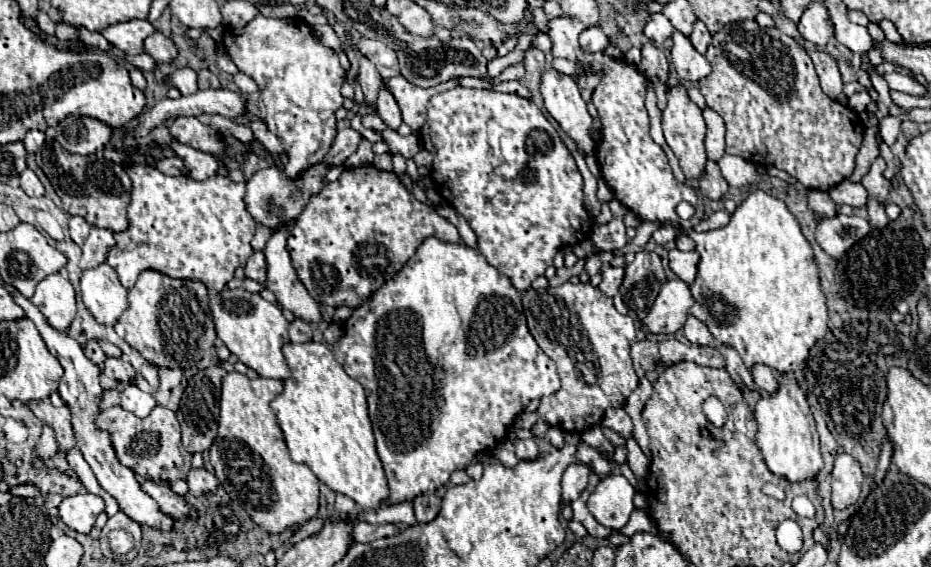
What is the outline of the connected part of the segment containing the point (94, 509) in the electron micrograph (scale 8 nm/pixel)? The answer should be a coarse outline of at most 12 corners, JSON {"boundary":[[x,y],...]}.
{"boundary":[[86,491],[58,505],[60,519],[90,533],[104,499]]}

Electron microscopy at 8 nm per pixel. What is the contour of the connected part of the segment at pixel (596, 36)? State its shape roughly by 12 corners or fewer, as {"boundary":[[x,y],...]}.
{"boundary":[[590,27],[580,35],[586,53],[604,51],[608,37],[600,27]]}

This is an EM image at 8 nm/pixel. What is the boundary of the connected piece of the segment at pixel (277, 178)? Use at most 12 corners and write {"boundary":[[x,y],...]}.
{"boundary":[[316,163],[286,179],[280,167],[246,181],[256,223],[276,231],[296,221],[324,189],[330,167]]}

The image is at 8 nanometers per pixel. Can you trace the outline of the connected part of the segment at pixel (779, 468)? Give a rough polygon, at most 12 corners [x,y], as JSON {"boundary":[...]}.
{"boundary":[[794,379],[754,409],[766,467],[792,483],[824,467],[816,423]]}

